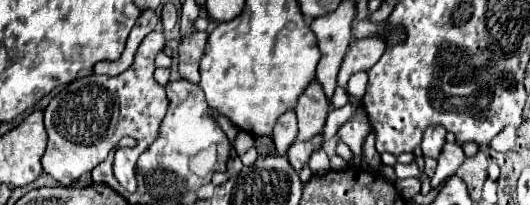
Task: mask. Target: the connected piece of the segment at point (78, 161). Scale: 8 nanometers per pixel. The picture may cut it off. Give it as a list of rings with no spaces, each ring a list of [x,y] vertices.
[[[152,32],[142,40],[134,64],[120,76],[82,76],[58,90],[44,110],[44,126],[48,132],[48,148],[42,156],[42,168],[62,186],[70,186],[82,174],[92,172],[120,138],[132,136],[142,150],[156,138],[160,122],[166,114],[166,92],[154,80],[154,58],[164,48],[162,32]]]

